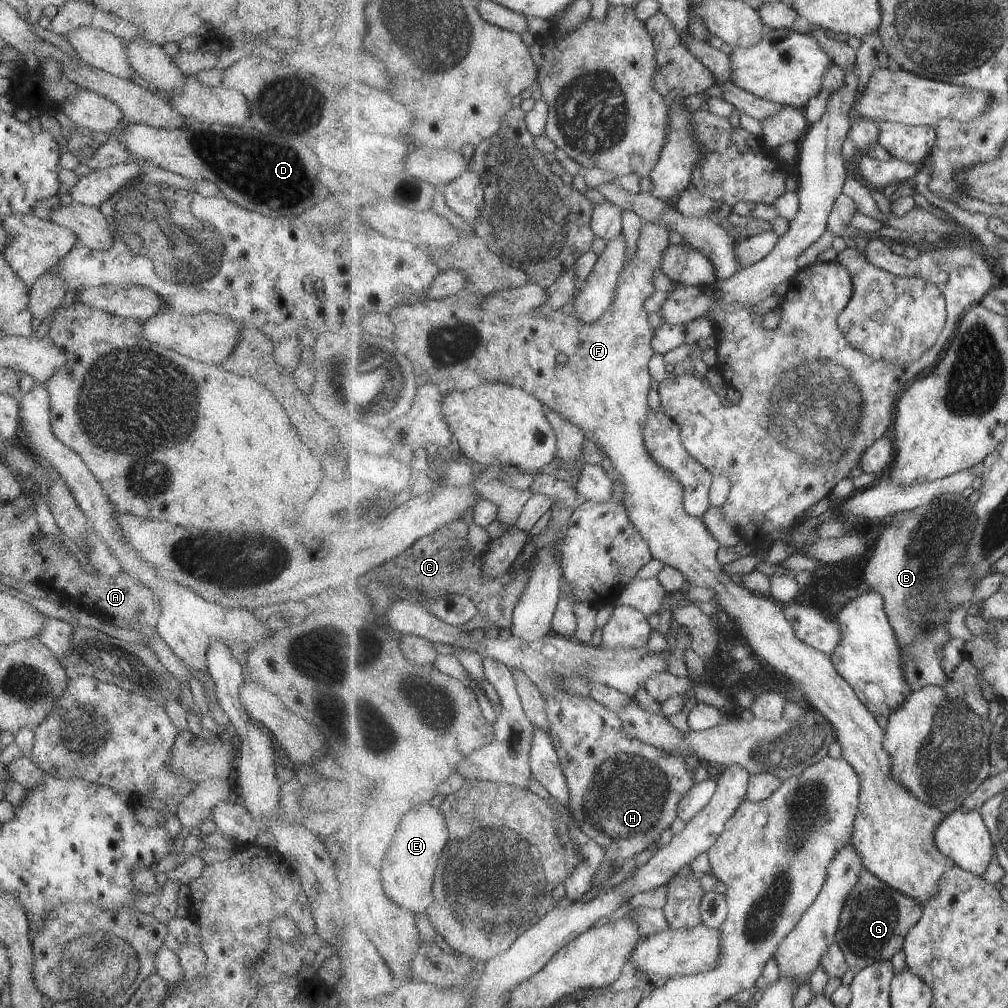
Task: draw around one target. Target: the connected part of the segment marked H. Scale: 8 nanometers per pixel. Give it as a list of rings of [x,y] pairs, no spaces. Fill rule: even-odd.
[[[567,690],[553,692],[545,697],[547,716],[551,724],[550,737],[558,748],[559,760],[571,790],[571,814],[583,832],[598,842],[610,861],[633,857],[671,828],[678,816],[679,802],[695,786],[695,769],[689,768],[685,758],[679,754],[669,754],[666,750],[641,742],[637,738],[627,738],[622,733],[620,715],[599,704],[592,697],[575,696]]]

